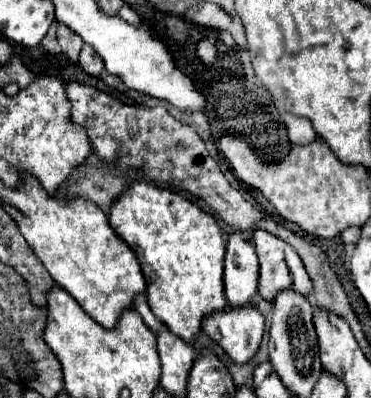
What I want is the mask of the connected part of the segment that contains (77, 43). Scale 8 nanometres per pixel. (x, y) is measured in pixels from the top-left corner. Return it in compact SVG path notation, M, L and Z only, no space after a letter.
M59 23L59 25L57 25L57 41L59 41L59 45L63 47L63 53L65 53L71 61L77 61L79 51L81 51L81 45L83 45L83 39L79 39L77 33L73 33L73 31L67 29L63 23Z

